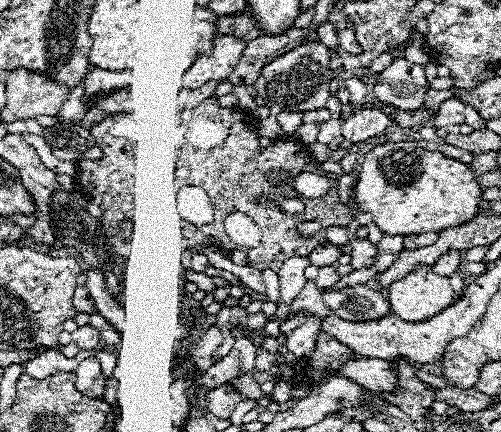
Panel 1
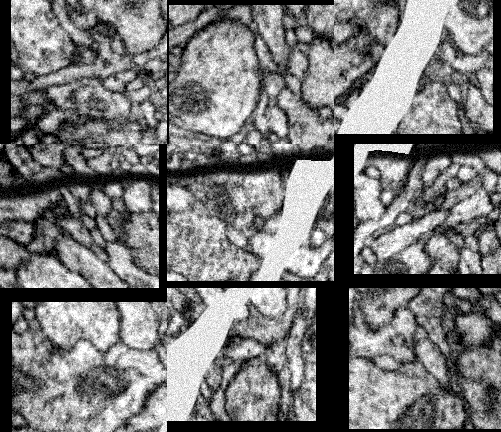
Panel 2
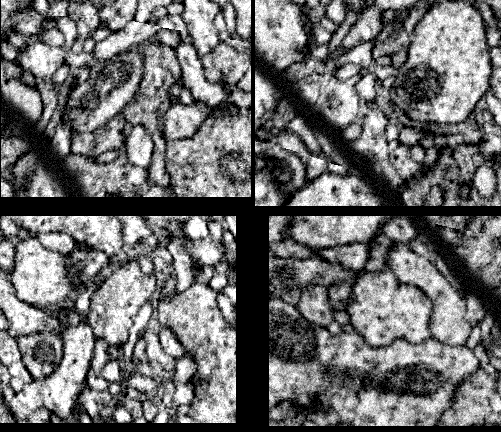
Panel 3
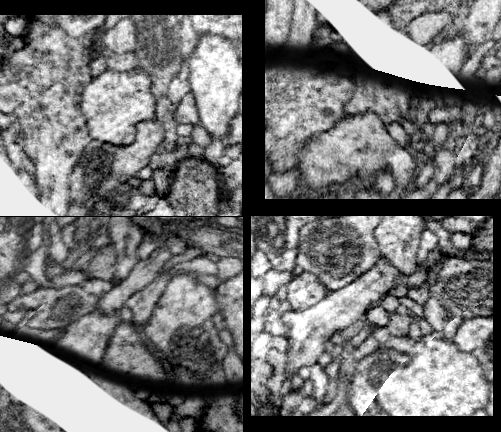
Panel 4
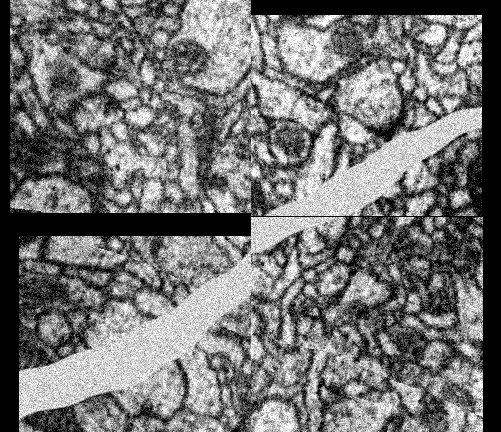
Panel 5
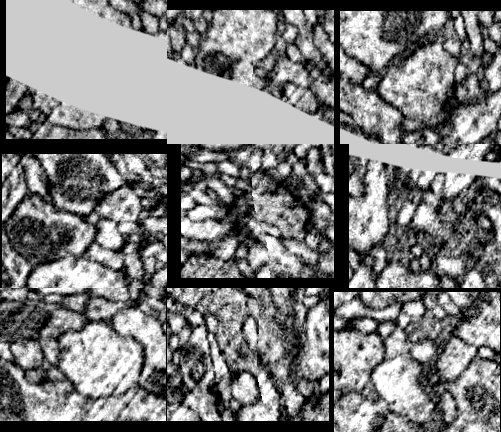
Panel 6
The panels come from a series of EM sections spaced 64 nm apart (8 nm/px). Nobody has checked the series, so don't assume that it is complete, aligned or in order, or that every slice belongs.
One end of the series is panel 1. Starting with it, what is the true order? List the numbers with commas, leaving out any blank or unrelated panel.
1, 3, 2, 5, 6, 4

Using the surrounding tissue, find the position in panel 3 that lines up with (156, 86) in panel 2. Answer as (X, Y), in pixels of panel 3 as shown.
(381, 73)

